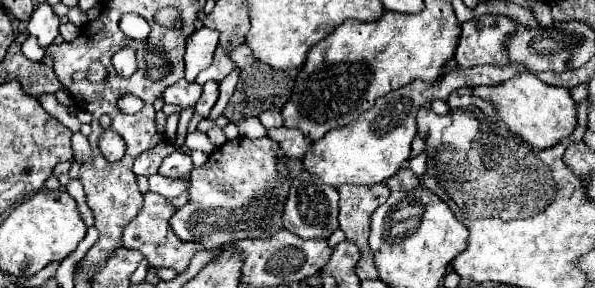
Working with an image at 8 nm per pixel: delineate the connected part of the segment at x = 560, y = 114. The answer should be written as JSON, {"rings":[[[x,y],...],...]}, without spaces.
{"rings":[[[521,72],[521,76],[507,80],[499,86],[477,86],[473,88],[473,94],[491,102],[511,134],[519,136],[535,150],[545,150],[559,144],[561,140],[569,138],[571,132],[577,128],[577,104],[571,98],[571,92],[567,88],[549,86],[531,72]]]}

